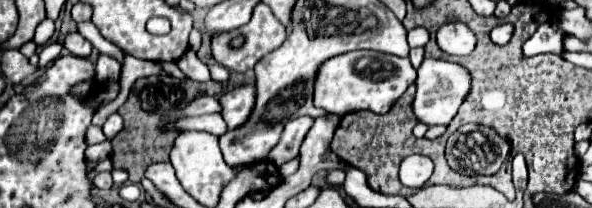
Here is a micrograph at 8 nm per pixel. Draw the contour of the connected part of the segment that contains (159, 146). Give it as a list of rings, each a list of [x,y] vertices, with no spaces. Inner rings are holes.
[[[157,74],[157,76],[145,76],[137,78],[127,102],[117,110],[123,118],[123,130],[111,140],[113,142],[113,168],[125,168],[129,172],[129,180],[133,184],[139,184],[147,166],[153,162],[167,162],[169,160],[169,150],[171,144],[177,136],[177,132],[163,132],[165,116],[173,108],[183,108],[189,100],[195,96],[205,94],[205,84],[203,82],[193,82],[193,80],[177,80],[169,74]]]

